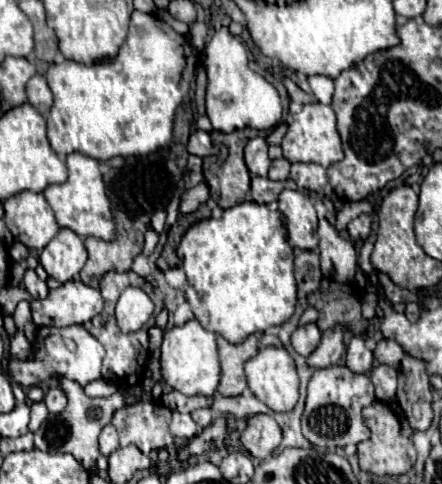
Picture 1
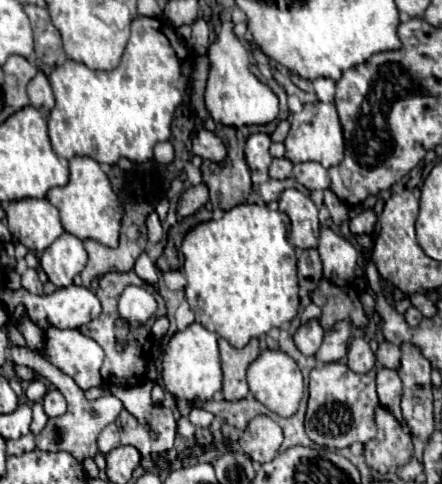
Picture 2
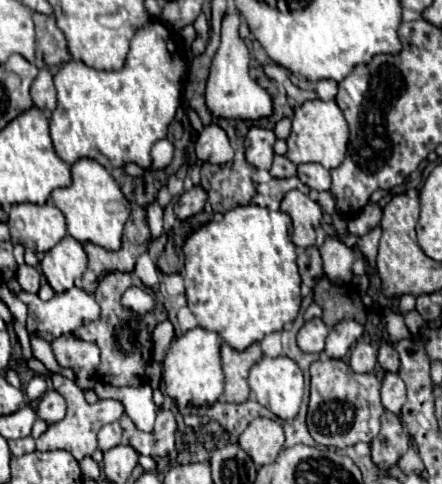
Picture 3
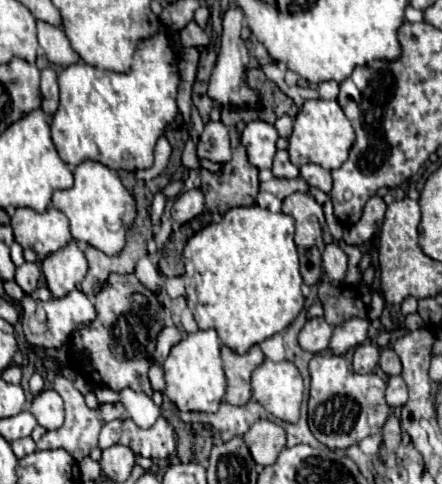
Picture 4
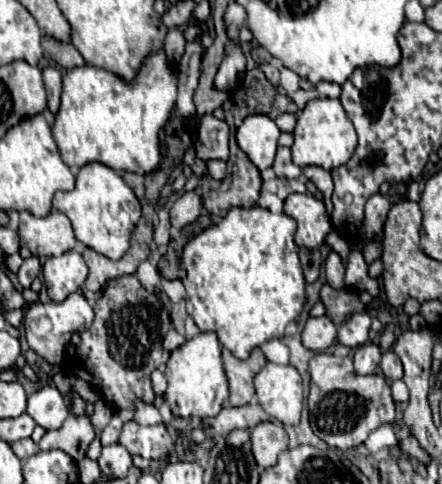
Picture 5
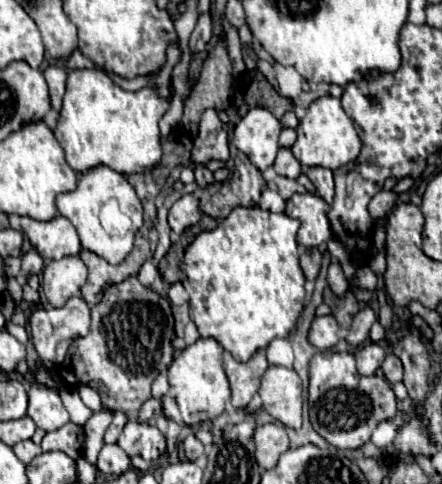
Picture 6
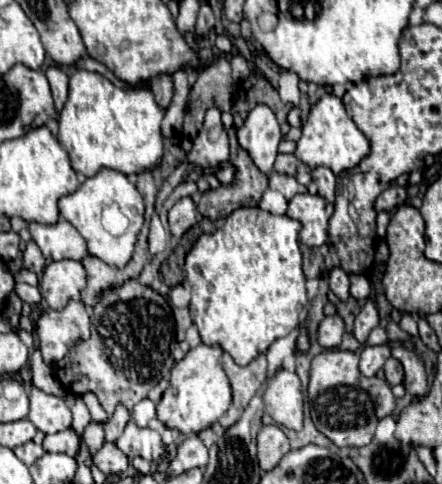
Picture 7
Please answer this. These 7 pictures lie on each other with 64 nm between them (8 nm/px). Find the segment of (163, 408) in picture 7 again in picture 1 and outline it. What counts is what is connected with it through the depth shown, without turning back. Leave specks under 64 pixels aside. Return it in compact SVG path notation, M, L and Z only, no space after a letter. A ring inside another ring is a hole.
M188 320L182 326L174 326L164 332L162 340L162 356L160 356L160 368L164 382L182 392L184 396L196 396L206 394L212 396L216 392L216 386L220 382L220 362L218 362L218 350L216 350L216 334L204 330L198 320Z

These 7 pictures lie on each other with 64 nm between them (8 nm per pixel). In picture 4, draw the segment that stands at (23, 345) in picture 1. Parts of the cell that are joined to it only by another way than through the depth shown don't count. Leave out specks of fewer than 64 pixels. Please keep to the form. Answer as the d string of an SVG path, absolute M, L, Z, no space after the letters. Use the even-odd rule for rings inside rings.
M56 376L56 380L52 382L54 390L62 396L64 404L66 404L66 420L64 424L58 428L58 430L48 430L36 444L38 450L52 450L52 448L64 448L68 454L72 454L78 462L82 458L86 458L90 454L92 448L98 446L98 434L100 434L100 428L110 422L110 420L116 420L116 418L122 418L122 404L100 404L98 408L88 408L86 402L84 402L84 396L74 388L74 384L70 380L66 380L64 376Z

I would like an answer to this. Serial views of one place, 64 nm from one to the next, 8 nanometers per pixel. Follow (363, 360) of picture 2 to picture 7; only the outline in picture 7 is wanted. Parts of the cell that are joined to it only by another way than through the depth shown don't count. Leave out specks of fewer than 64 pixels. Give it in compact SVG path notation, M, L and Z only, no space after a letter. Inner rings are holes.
M366 344L360 352L360 366L358 368L364 376L376 376L382 370L388 356L390 356L390 346L388 344L382 344L382 346Z

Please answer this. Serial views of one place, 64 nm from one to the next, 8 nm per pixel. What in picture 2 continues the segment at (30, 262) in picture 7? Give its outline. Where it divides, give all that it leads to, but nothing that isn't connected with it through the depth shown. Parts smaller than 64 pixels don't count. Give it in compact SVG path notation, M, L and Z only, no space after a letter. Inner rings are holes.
M26 268L26 272L22 274L22 286L32 294L44 294L44 286L38 280L36 270L32 270L32 268Z

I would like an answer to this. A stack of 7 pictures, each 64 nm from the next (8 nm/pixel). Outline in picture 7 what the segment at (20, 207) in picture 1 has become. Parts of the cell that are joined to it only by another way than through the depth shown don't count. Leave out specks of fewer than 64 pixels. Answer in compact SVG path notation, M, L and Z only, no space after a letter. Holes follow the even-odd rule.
M60 218L56 224L28 222L28 230L46 260L82 260L88 254L84 238L64 218Z

